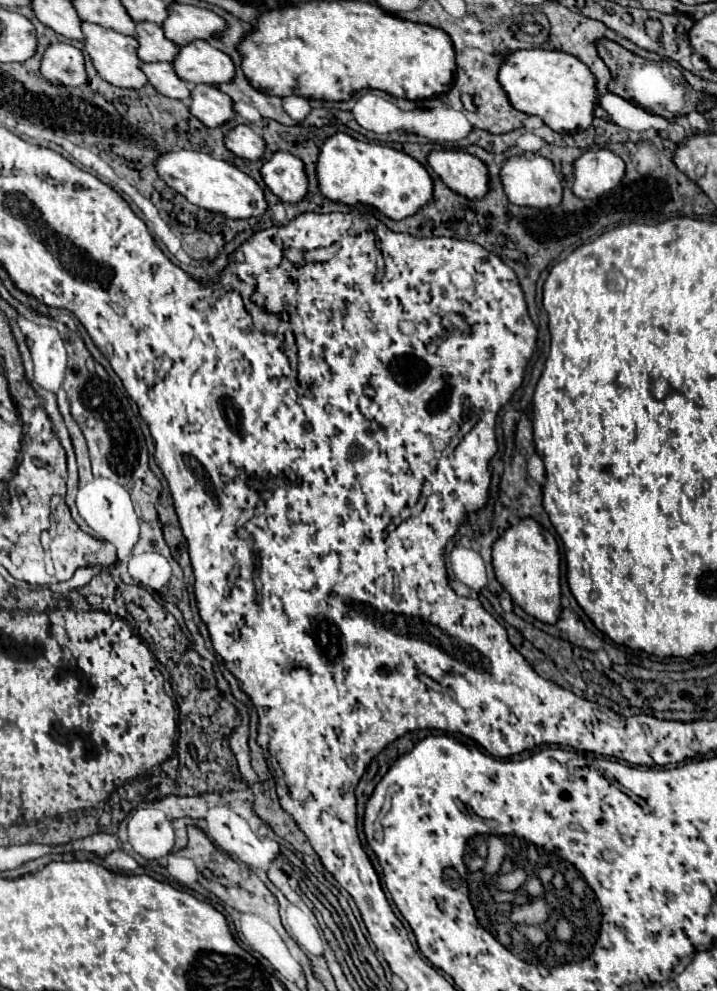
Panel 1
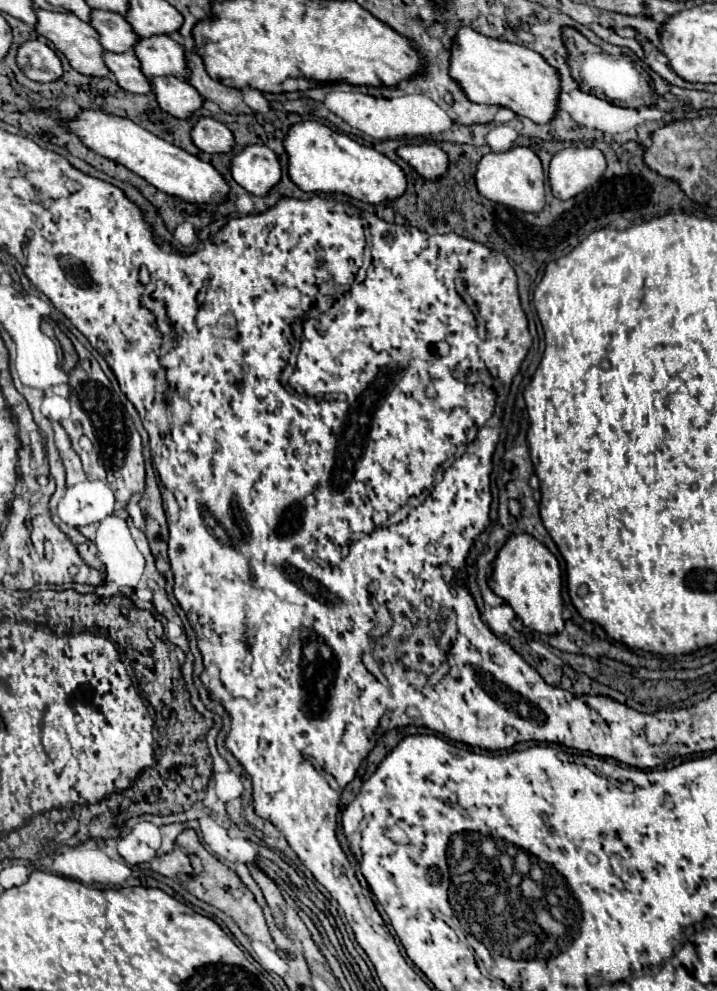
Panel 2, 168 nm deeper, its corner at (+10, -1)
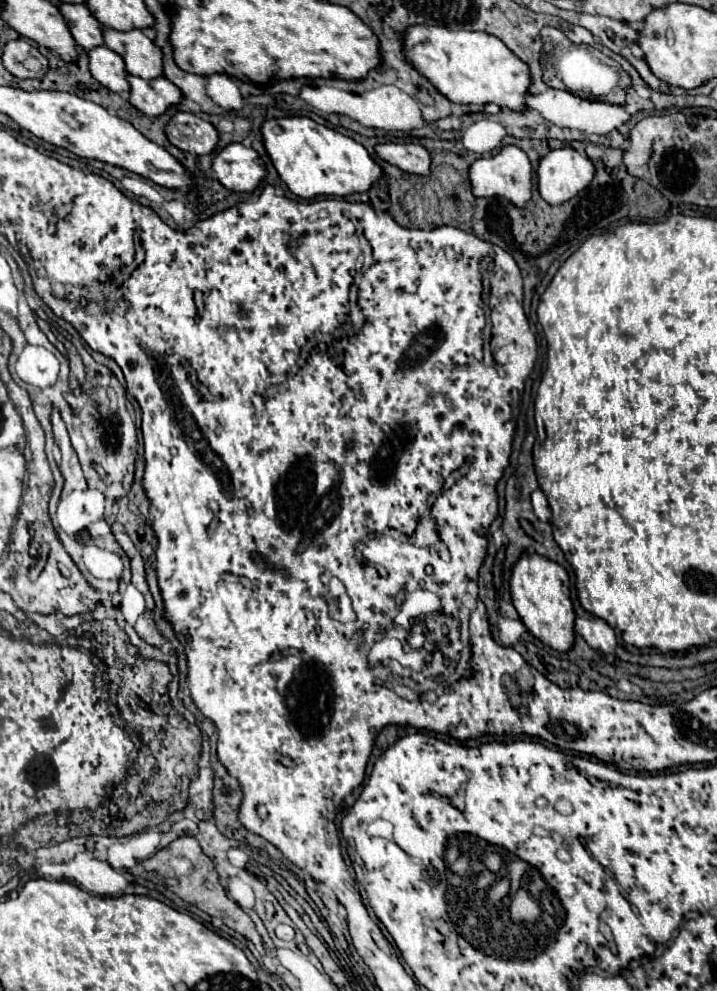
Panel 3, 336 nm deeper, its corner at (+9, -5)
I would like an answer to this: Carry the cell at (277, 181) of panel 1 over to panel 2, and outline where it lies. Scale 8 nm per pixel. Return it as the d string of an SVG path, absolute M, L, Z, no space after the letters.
M262 144L248 146L234 156L230 170L234 180L254 196L266 196L282 178L278 156Z

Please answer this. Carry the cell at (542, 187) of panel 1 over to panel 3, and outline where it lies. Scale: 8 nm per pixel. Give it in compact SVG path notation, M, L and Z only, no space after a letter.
M503 146L491 156L477 158L469 168L469 180L475 196L499 196L513 202L515 206L525 206L531 200L531 162L517 146Z

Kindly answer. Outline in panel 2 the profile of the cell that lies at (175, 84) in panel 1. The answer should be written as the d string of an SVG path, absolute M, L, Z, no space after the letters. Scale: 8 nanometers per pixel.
M106 52L104 62L124 90L134 94L152 94L152 82L148 76L144 76L144 72L140 72L140 60L136 60L134 52Z

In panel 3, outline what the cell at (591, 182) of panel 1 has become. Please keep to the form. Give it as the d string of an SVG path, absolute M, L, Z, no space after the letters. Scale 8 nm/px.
M573 148L549 150L537 166L537 190L551 204L563 204L593 180L595 168L591 160Z

